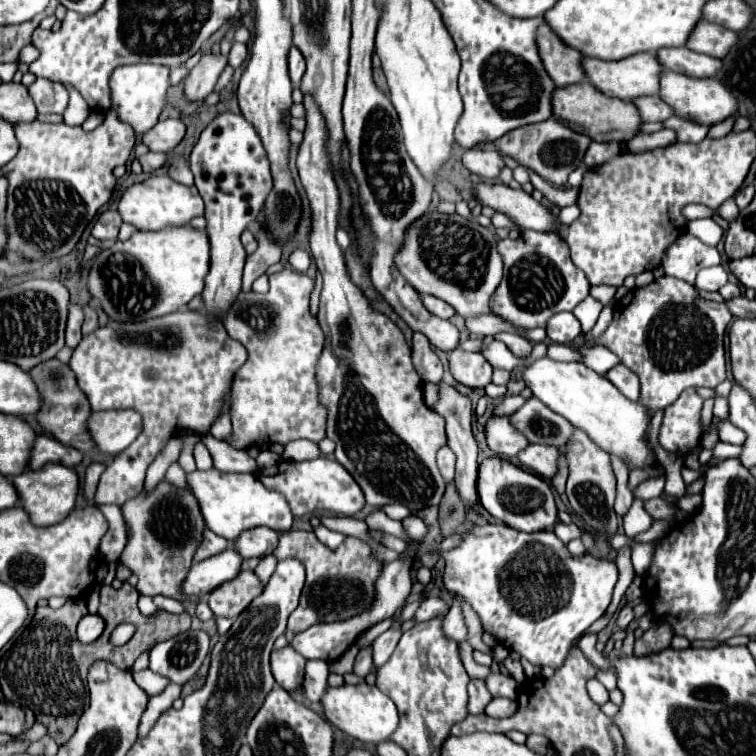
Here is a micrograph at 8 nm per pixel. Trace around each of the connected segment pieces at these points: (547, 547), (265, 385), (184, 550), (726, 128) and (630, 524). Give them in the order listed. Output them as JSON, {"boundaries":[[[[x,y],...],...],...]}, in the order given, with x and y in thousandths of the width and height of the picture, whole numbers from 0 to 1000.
{"boundaries":[[[[667,693],[627,696],[624,706],[606,725],[587,730],[585,735],[590,741],[587,775],[624,799],[640,833],[704,878],[730,884],[738,884],[749,873],[757,849],[802,810],[810,794],[810,780],[817,770],[817,751],[812,743],[791,743],[778,733],[757,735],[749,720],[743,720],[728,701],[685,704]]],[[[376,354],[368,362],[357,365],[357,384],[352,389],[323,386],[317,384],[317,394],[312,394],[312,405],[296,421],[296,431],[302,444],[315,450],[325,466],[325,481],[312,492],[304,519],[304,553],[310,566],[310,579],[304,582],[312,593],[328,593],[331,587],[381,587],[394,579],[407,579],[423,585],[431,577],[431,537],[423,534],[421,526],[421,505],[418,505],[418,484],[421,474],[429,463],[431,444],[421,429],[421,421],[410,415],[410,389],[415,384],[415,368],[402,360],[389,360],[386,354]]],[[[212,638],[201,653],[183,653],[161,669],[164,688],[169,690],[175,706],[169,709],[169,720],[159,733],[156,743],[172,749],[177,759],[183,759],[183,783],[193,788],[214,786],[241,794],[267,794],[265,788],[243,788],[238,775],[254,749],[254,735],[267,714],[267,704],[272,698],[270,685],[265,680],[262,664],[251,648],[235,648],[222,638]]],[[[963,156],[963,161],[952,161],[952,164],[947,164],[947,167],[942,167],[939,169],[939,183],[950,183],[950,180],[960,180],[966,172],[968,172],[968,167],[971,167],[971,159],[974,156]]],[[[839,661],[836,672],[831,675],[831,680],[825,683],[825,704],[836,712],[847,704],[854,704],[862,696],[862,683],[852,675],[849,661]]]]}

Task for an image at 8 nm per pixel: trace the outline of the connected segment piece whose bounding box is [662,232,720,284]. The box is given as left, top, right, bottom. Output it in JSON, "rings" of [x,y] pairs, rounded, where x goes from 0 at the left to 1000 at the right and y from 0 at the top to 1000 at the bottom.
{"rings":[[[905,307],[881,333],[878,344],[876,344],[876,354],[884,365],[907,370],[913,376],[918,376],[921,362],[929,354],[937,352],[950,352],[952,349],[952,336],[947,328],[929,323],[923,315],[918,315],[915,310]]]}

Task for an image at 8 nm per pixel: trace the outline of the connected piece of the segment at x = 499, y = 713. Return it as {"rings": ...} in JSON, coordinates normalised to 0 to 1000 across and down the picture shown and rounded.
{"rings":[[[653,923],[646,934],[643,934],[643,944],[651,950],[672,950],[685,939],[685,929],[683,926],[672,926],[672,923]]]}

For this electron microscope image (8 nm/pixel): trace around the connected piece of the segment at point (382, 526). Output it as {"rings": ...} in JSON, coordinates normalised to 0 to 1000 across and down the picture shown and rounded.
{"rings":[[[495,676],[484,684],[483,690],[489,700],[505,701],[507,704],[530,712],[537,718],[544,716],[537,709],[530,689],[515,685],[507,676]]]}

